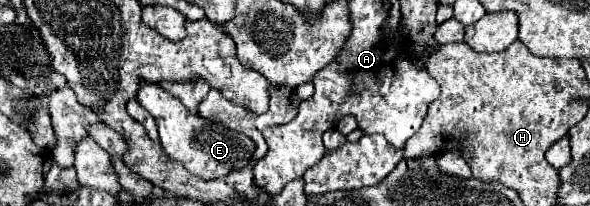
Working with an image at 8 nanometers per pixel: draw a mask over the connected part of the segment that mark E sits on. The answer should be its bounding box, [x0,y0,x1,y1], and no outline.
[138,82,256,180]

